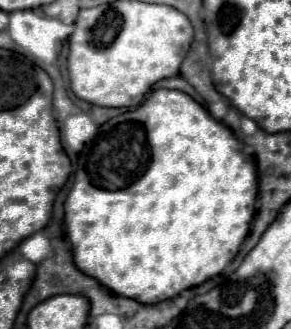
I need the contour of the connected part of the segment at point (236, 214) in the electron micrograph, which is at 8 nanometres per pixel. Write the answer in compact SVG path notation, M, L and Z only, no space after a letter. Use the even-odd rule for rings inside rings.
M154 90L144 104L140 104L136 110L128 110L100 126L98 136L82 150L78 158L78 168L74 172L74 184L68 192L68 198L64 202L64 224L66 232L72 244L72 256L78 270L84 274L96 278L102 286L106 286L112 294L132 298L140 304L158 304L162 300L170 300L178 296L182 290L188 290L192 286L198 286L212 276L218 276L238 254L240 244L244 242L248 234L248 226L254 214L254 202L258 194L258 180L256 180L256 166L254 158L246 156L242 152L242 142L230 132L228 126L222 122L216 122L208 110L204 110L198 102L194 102L188 94L180 90ZM146 142L150 148L150 164L146 168Z

